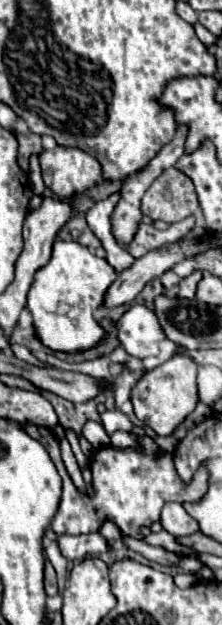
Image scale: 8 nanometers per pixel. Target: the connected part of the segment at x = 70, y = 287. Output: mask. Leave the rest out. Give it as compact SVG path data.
M56 241L50 261L36 271L28 291L28 309L40 341L54 351L66 353L94 347L104 337L104 329L96 325L92 313L102 307L106 287L110 287L116 277L110 263L96 257L88 247L76 241Z

